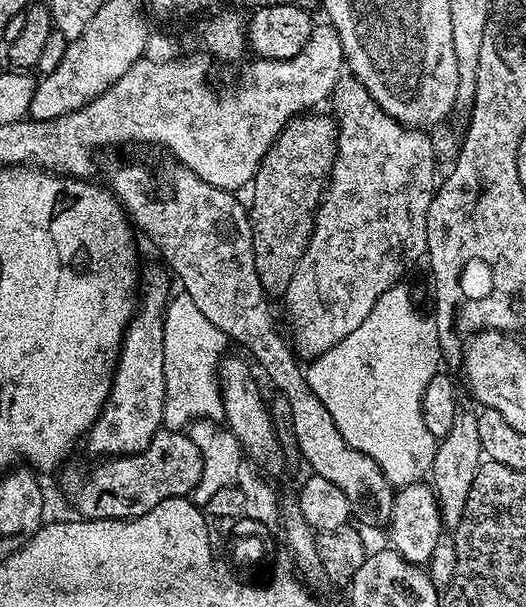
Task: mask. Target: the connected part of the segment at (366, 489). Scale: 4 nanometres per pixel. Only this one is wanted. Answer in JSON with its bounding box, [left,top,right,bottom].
[109,159,393,526]

